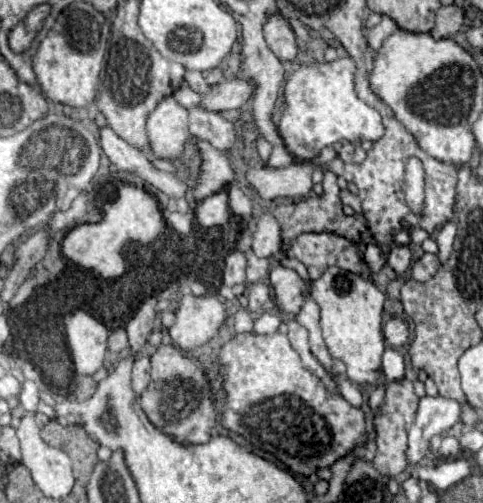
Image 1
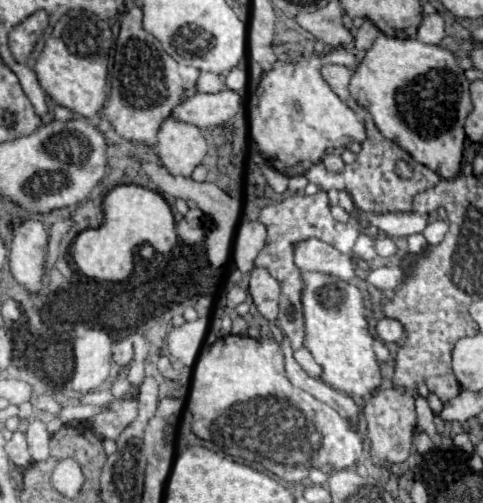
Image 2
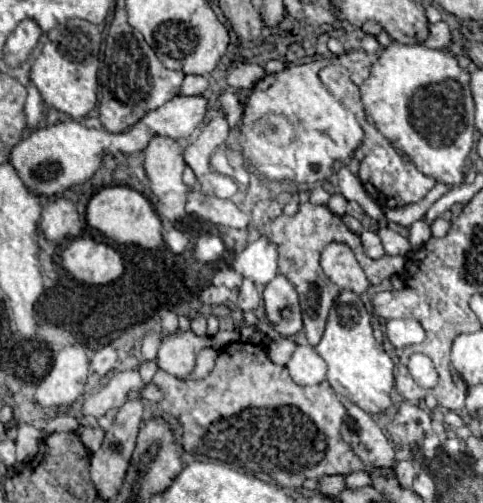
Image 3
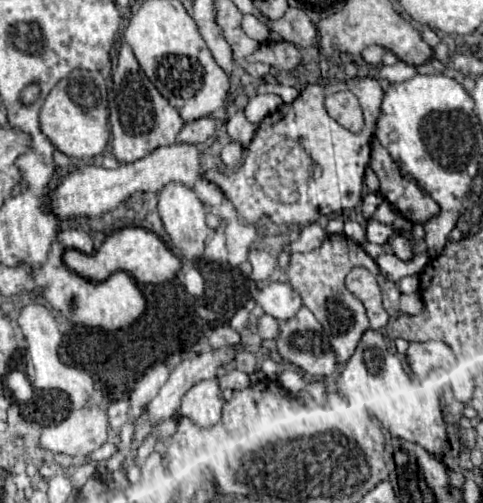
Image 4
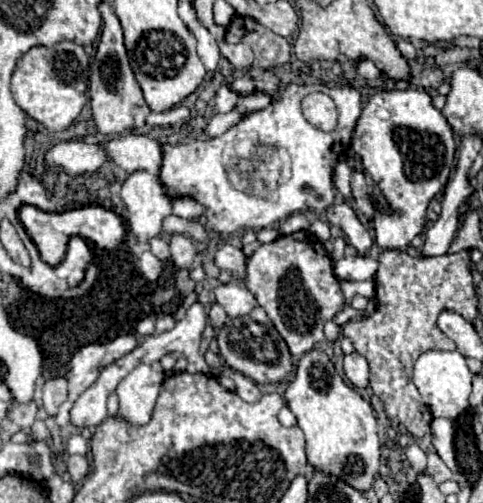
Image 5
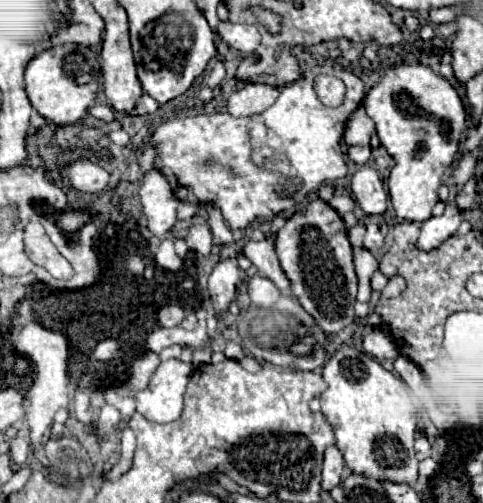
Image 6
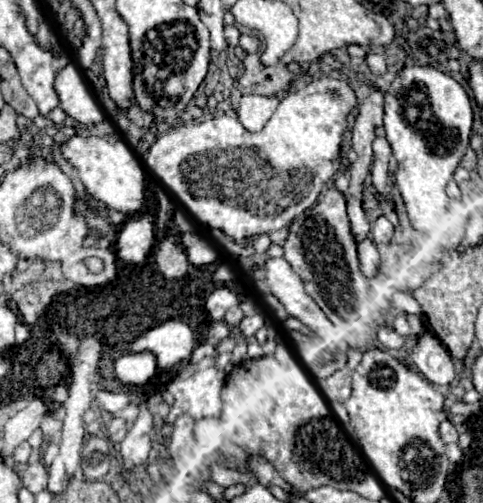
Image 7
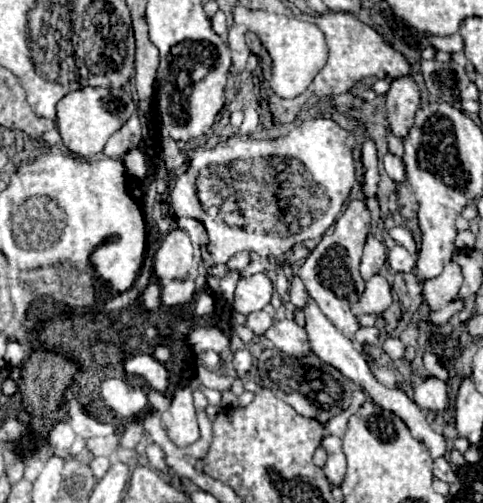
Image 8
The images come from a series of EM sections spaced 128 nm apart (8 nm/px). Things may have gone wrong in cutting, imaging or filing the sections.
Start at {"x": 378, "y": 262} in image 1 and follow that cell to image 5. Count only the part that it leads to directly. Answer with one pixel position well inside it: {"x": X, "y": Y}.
{"x": 354, "y": 268}

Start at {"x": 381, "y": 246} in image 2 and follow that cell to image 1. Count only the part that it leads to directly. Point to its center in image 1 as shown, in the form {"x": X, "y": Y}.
{"x": 399, "y": 259}

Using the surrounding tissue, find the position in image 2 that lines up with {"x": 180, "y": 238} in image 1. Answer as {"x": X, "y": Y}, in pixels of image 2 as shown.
{"x": 193, "y": 240}

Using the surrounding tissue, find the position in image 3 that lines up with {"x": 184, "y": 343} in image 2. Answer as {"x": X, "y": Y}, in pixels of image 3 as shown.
{"x": 173, "y": 341}

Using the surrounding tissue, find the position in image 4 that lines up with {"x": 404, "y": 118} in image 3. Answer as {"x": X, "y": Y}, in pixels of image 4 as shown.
{"x": 416, "y": 140}

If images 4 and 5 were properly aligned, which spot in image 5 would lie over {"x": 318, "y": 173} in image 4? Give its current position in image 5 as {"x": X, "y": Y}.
{"x": 288, "y": 168}

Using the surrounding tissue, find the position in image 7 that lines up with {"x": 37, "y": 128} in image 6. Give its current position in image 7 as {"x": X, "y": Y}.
{"x": 67, "y": 126}

